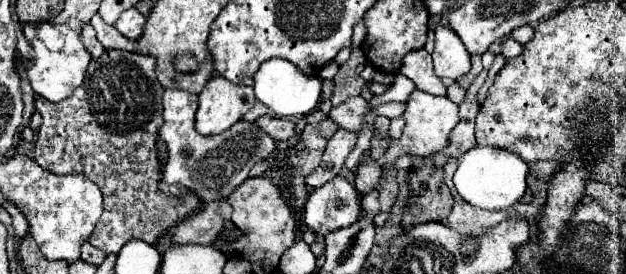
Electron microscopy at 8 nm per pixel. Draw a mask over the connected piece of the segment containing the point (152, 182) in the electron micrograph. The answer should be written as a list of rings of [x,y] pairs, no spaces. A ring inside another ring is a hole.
[[[106,49],[102,57],[92,57],[86,81],[76,87],[72,97],[52,103],[44,97],[36,97],[36,111],[42,115],[42,127],[38,129],[36,139],[36,163],[52,173],[82,173],[92,183],[98,185],[98,189],[104,195],[104,213],[100,221],[96,223],[90,245],[98,247],[104,253],[118,253],[122,245],[130,239],[142,239],[146,243],[158,241],[162,235],[166,235],[174,225],[184,221],[184,217],[198,211],[202,201],[190,193],[182,197],[180,201],[172,201],[166,195],[160,193],[158,183],[162,179],[160,173],[160,161],[156,151],[156,139],[158,129],[162,127],[162,93],[164,87],[156,79],[156,61],[148,55],[130,53],[130,51],[116,51]],[[186,203],[186,213],[178,213],[180,205]]]

